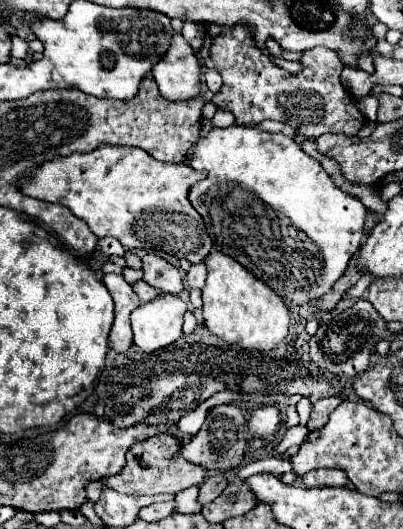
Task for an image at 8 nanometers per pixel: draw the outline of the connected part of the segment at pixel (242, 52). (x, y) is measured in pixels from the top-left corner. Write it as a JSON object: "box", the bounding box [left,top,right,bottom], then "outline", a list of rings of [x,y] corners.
{"box":[201,24,365,138],"outline":[[[209,24],[205,28],[205,40],[203,40],[203,48],[201,48],[201,58],[205,62],[207,68],[215,68],[221,78],[223,78],[223,86],[219,92],[213,94],[213,104],[221,110],[229,110],[237,124],[241,126],[255,126],[263,120],[277,120],[277,122],[285,122],[289,124],[295,134],[301,134],[305,138],[319,138],[323,134],[345,134],[345,136],[355,136],[363,126],[365,126],[365,116],[359,112],[353,96],[341,86],[339,74],[343,70],[343,62],[337,56],[337,52],[327,50],[327,48],[311,48],[301,52],[301,66],[303,70],[297,74],[287,74],[285,70],[273,66],[273,62],[257,48],[251,30],[247,24],[235,24],[231,28],[225,26],[217,26],[217,24]]]}

